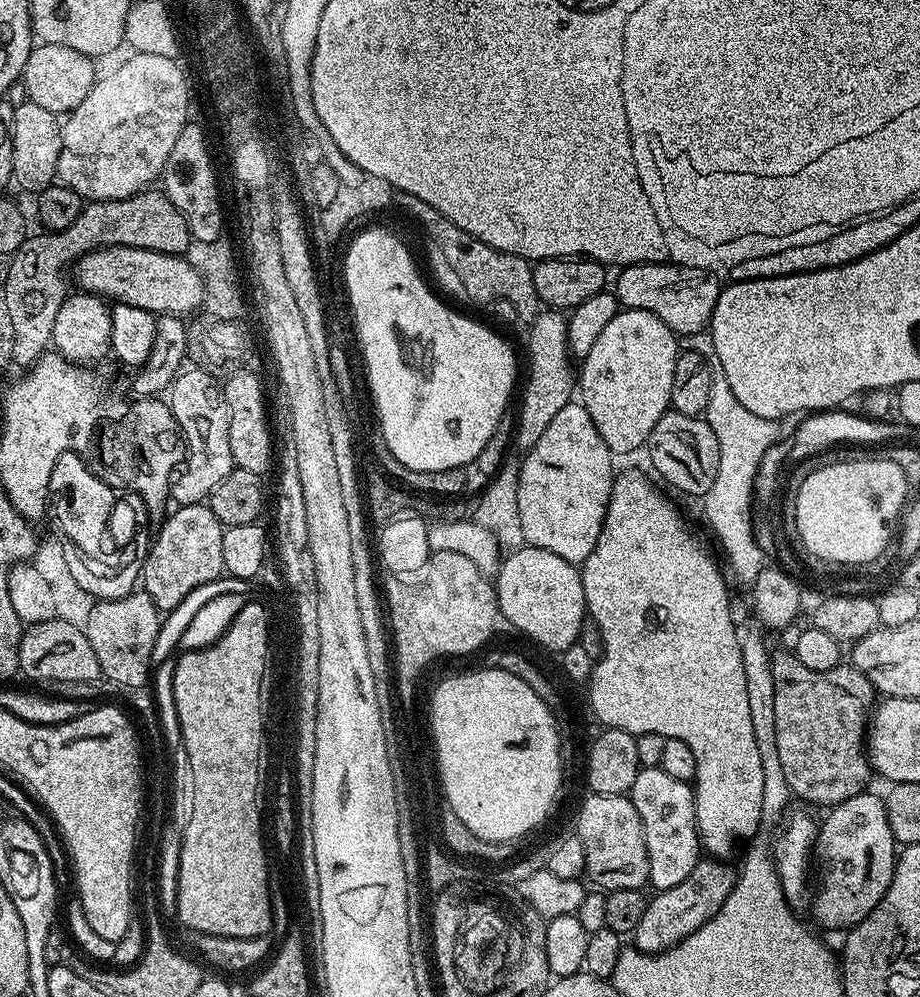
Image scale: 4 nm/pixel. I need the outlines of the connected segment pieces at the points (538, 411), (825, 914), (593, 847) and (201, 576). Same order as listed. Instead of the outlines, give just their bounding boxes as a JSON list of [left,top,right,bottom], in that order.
[[514,310,578,450],[811,790,898,930],[574,792,650,892],[142,503,225,614]]

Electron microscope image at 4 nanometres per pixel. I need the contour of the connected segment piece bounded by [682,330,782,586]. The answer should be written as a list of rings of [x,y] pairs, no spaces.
[[[711,331],[685,336],[682,344],[687,351],[702,354],[702,358],[706,358],[706,363],[710,366],[710,402],[706,406],[703,419],[707,420],[710,430],[714,430],[714,438],[718,438],[720,457],[714,486],[710,486],[710,490],[702,498],[704,516],[720,542],[733,574],[744,586],[748,586],[766,567],[766,553],[758,546],[756,533],[752,529],[754,478],[758,474],[758,462],[762,462],[762,454],[781,443],[782,424],[779,420],[758,418],[758,414],[746,410],[746,406],[738,402],[737,396],[726,383],[726,374],[722,374],[722,362],[718,362]]]

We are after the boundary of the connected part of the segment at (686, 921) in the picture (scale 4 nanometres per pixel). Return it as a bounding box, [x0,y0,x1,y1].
[634,858,738,952]

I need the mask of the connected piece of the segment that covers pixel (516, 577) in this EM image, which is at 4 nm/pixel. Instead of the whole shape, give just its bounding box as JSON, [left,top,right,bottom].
[494,546,588,654]

